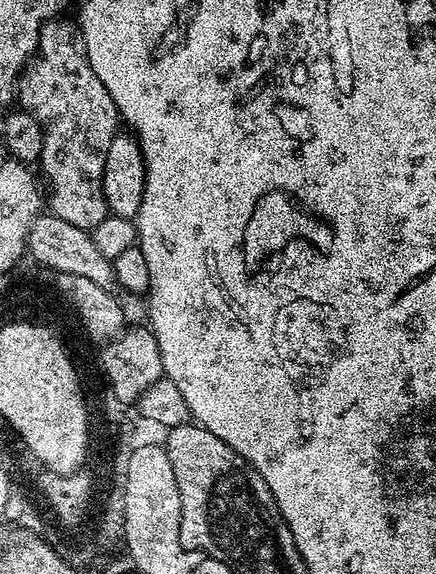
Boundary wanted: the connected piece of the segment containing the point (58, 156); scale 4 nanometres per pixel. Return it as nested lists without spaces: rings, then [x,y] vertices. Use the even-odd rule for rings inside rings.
[[[52,19],[40,31],[38,50],[19,74],[17,105],[43,127],[43,146],[37,165],[43,168],[45,181],[47,176],[45,201],[50,212],[65,219],[65,223],[73,223],[73,227],[90,231],[97,227],[97,223],[101,223],[101,219],[109,216],[103,194],[105,155],[109,155],[109,143],[113,143],[115,134],[120,132],[121,118],[109,91],[105,91],[105,83],[97,79],[97,71],[93,71],[89,63],[83,32],[79,30],[78,24],[71,22],[70,25],[63,20]]]

